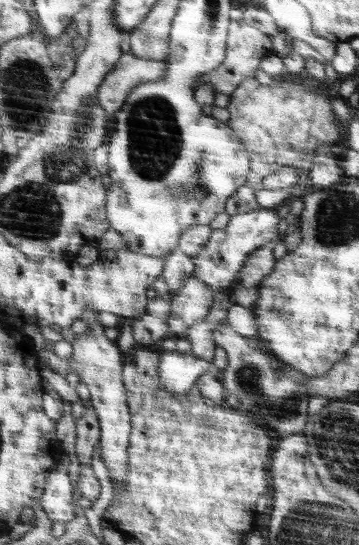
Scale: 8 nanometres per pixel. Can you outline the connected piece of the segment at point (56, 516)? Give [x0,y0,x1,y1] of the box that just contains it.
[42,467,76,523]

